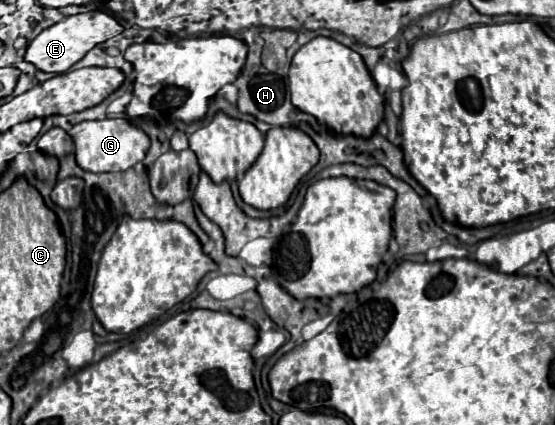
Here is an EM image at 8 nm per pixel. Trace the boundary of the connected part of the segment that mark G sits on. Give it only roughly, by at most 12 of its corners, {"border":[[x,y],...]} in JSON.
{"border":[[128,119],[82,121],[70,137],[92,173],[126,171],[148,151]]}

